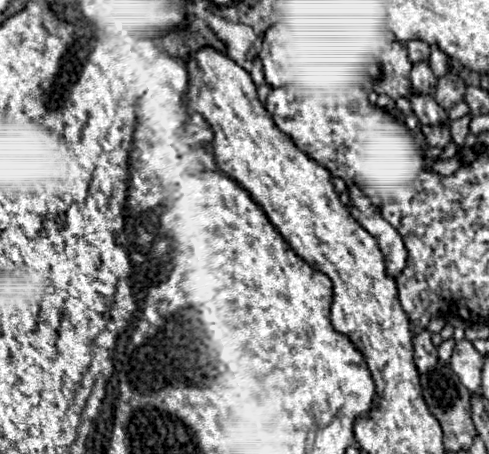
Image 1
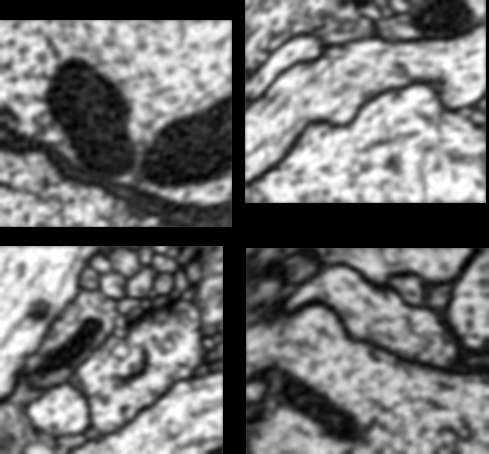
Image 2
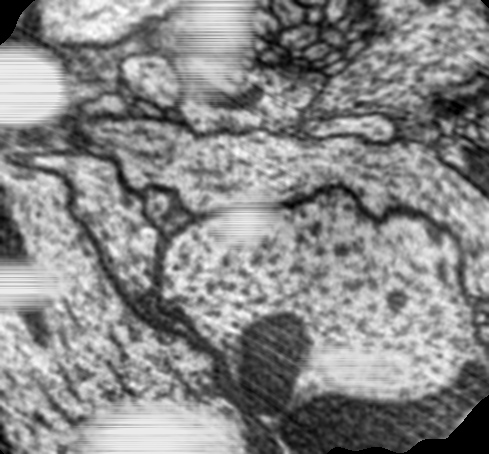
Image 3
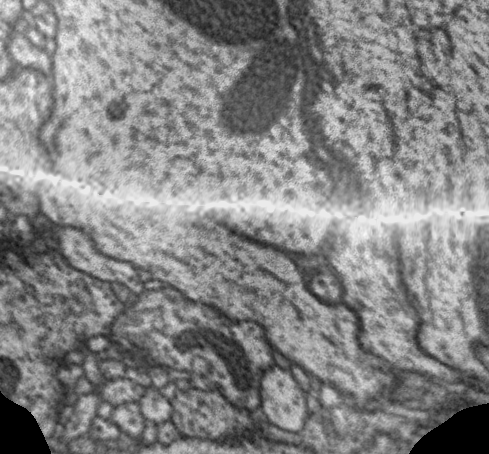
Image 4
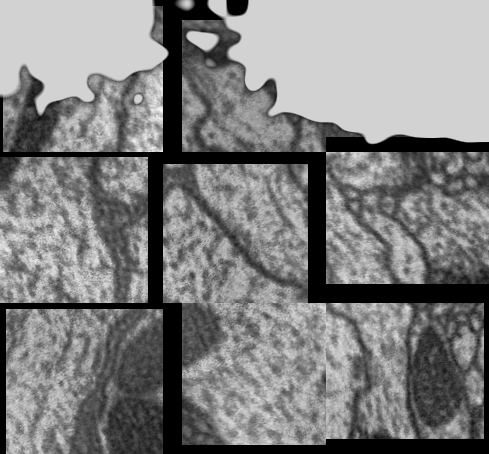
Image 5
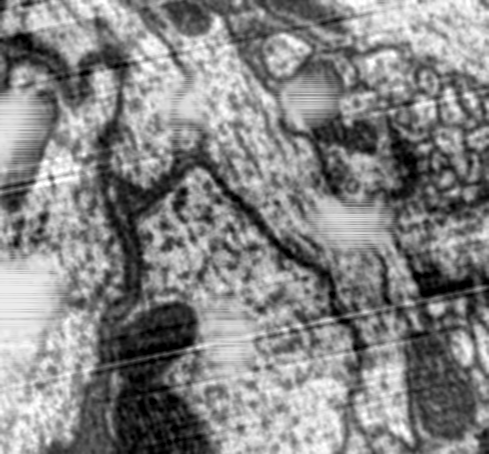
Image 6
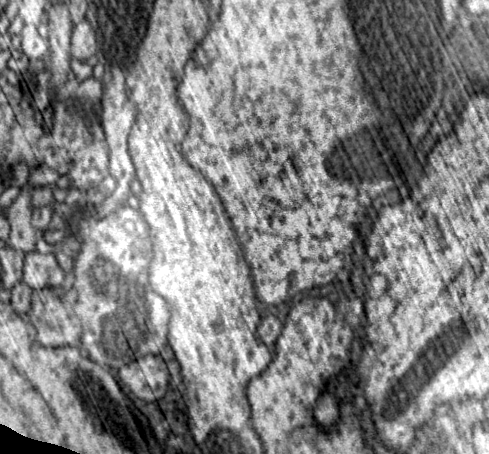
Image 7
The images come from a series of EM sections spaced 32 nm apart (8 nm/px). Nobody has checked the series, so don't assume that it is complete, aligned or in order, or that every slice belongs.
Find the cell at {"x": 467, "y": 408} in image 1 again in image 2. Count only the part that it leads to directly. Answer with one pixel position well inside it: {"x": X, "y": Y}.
{"x": 453, "y": 11}

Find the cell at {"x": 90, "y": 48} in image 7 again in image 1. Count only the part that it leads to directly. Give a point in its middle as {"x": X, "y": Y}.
{"x": 466, "y": 362}

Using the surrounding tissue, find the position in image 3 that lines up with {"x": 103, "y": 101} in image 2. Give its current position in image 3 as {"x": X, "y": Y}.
{"x": 295, "y": 353}

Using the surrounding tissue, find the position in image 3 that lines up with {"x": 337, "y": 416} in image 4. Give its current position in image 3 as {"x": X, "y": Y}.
{"x": 94, "y": 91}

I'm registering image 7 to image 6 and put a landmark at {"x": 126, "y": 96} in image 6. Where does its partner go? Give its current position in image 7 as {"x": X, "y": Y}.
{"x": 310, "y": 391}

